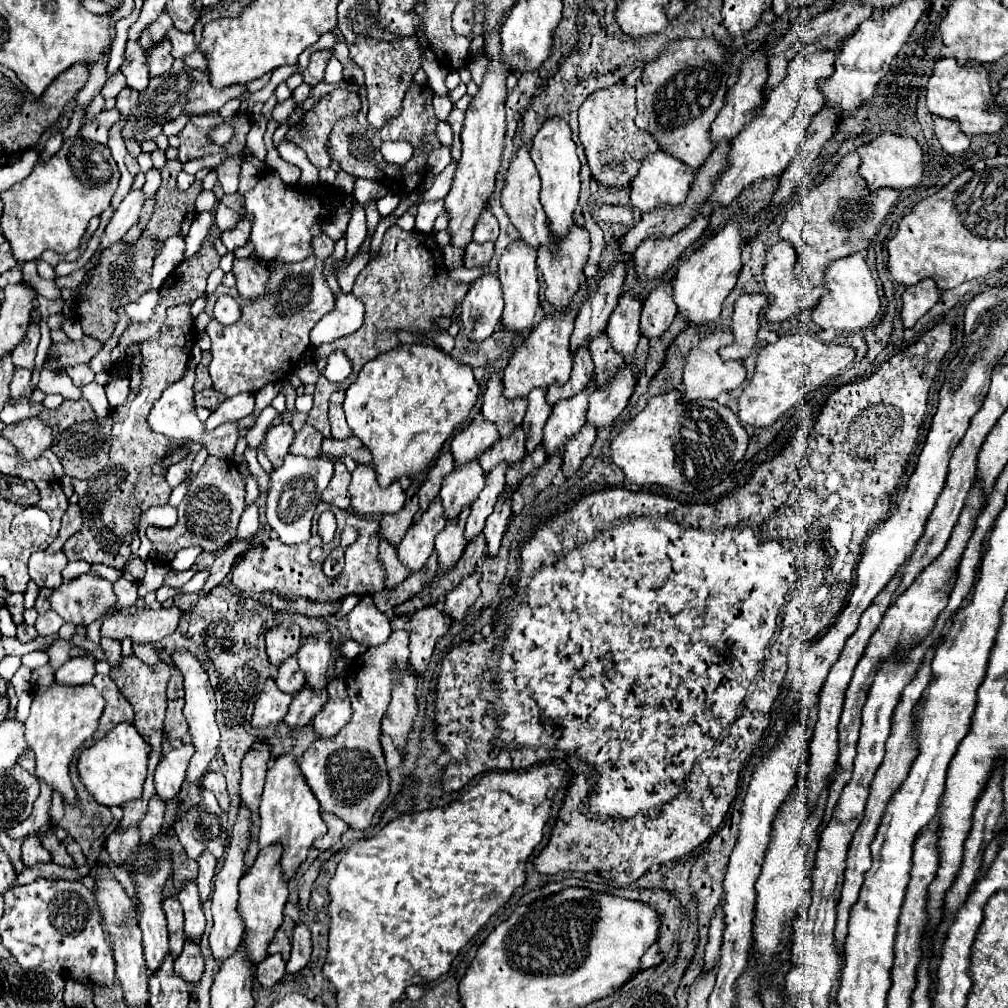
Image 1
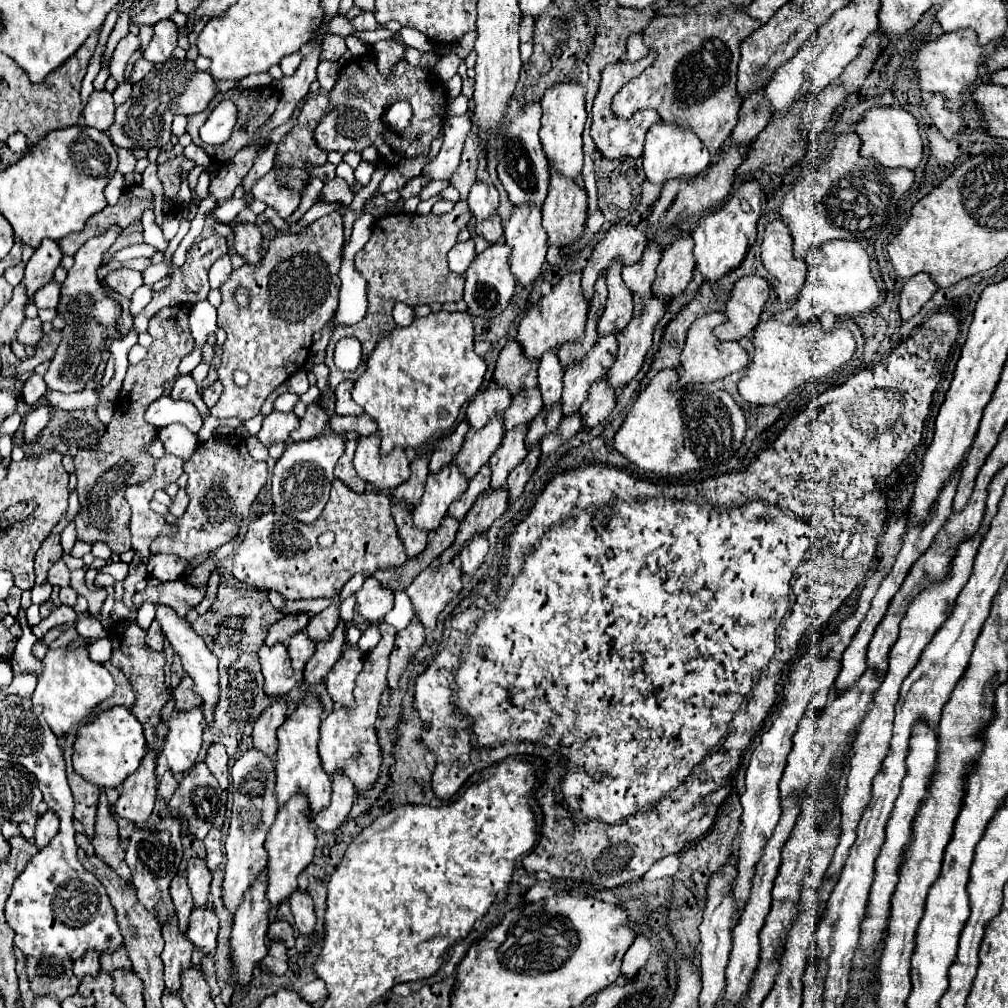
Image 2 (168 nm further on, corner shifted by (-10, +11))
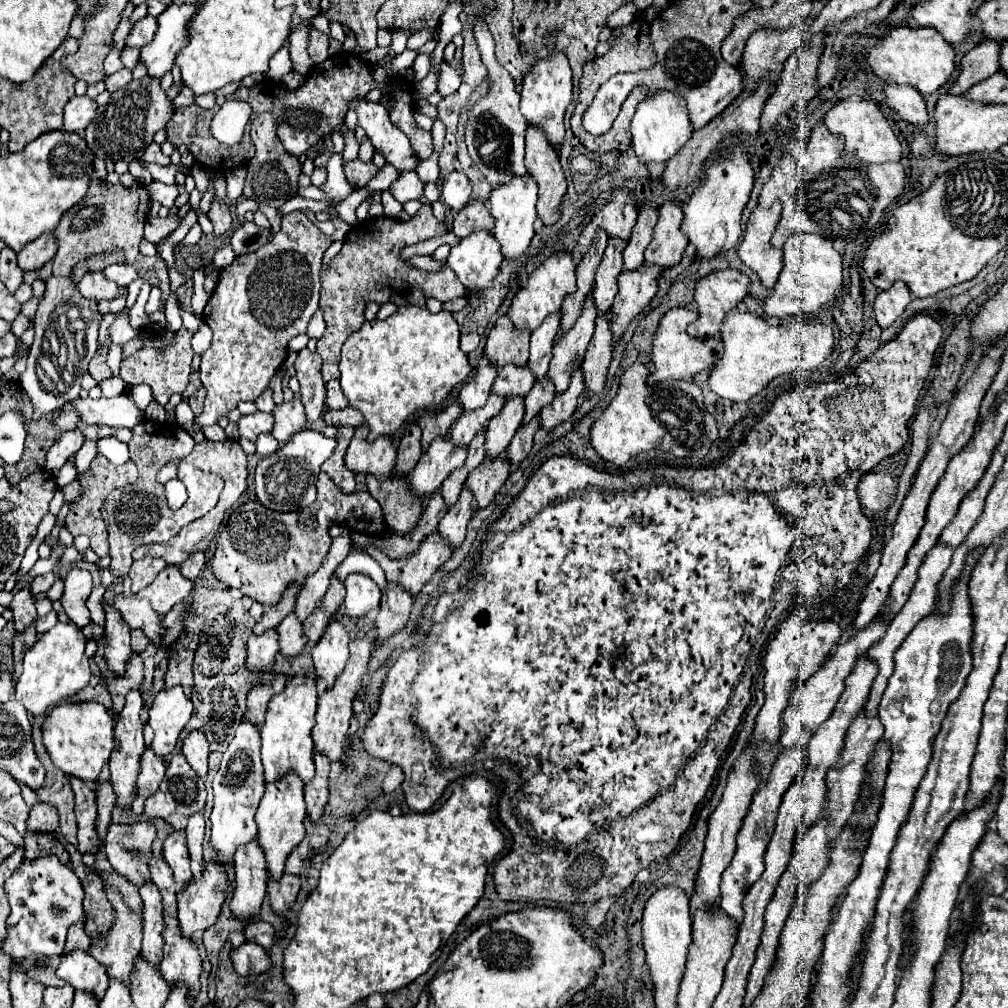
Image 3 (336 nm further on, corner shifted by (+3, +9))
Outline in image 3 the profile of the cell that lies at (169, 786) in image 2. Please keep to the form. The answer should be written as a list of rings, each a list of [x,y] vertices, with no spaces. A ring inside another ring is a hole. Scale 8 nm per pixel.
[[[150,747],[144,749],[144,755],[140,757],[140,775],[138,775],[138,797],[132,801],[132,811],[136,815],[142,815],[144,799],[148,799],[160,785],[164,777],[166,765],[164,759],[160,759]]]

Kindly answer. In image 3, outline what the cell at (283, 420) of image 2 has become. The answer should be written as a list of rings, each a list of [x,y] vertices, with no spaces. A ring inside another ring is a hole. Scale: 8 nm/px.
[[[256,411],[252,415],[242,415],[238,421],[238,431],[240,437],[246,437],[250,441],[256,441],[260,433],[268,433],[274,427],[274,417],[270,413]]]

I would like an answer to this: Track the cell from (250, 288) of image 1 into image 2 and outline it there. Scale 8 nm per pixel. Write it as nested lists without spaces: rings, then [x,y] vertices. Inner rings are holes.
[[[255,223],[235,227],[235,251],[247,265],[259,265],[263,259],[263,231]]]

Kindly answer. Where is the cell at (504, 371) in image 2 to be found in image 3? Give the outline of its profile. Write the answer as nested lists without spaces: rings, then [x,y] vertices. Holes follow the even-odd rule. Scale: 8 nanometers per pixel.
[[[502,315],[486,335],[486,357],[498,367],[508,363],[522,367],[528,361],[528,339],[530,331],[516,331],[512,319]]]

